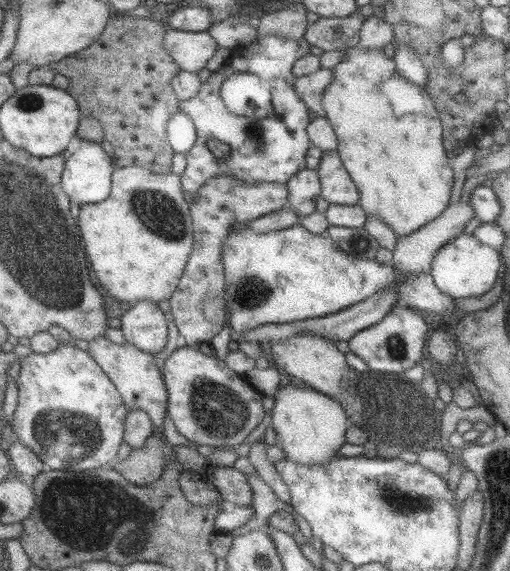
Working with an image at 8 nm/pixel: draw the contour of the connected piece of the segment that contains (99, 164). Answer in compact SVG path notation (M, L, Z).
M81 138L79 149L67 154L62 188L79 205L99 203L109 197L115 165L100 143Z

